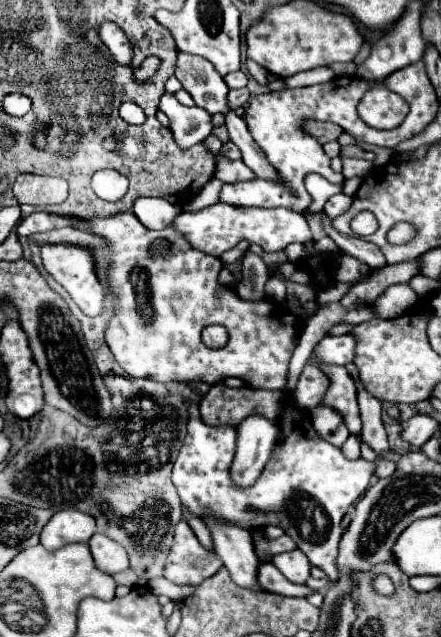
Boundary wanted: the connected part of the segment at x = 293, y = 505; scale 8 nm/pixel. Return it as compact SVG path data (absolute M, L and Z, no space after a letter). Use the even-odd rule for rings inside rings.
M292 403L282 409L280 439L272 451L272 459L268 461L268 467L264 467L256 485L248 491L232 487L232 481L228 479L228 467L234 451L236 429L208 427L200 419L198 405L192 407L188 435L172 469L172 481L182 503L198 517L212 513L250 531L262 525L278 525L284 531L290 531L290 537L314 567L322 569L330 579L336 579L336 555L342 537L340 521L348 507L354 505L368 489L374 467L380 459L374 463L364 459L348 461L338 447L324 443L324 439L316 435L310 415L292 407Z

